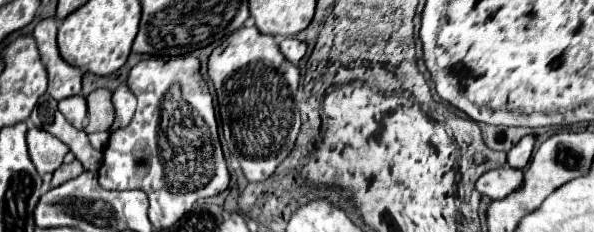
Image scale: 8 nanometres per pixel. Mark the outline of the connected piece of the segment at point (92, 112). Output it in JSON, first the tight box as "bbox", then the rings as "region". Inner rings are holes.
{"bbox":[83,89,115,131],"region":[[[95,89],[87,95],[87,127],[83,131],[107,131],[113,125],[115,109],[111,105],[109,89]]]}

